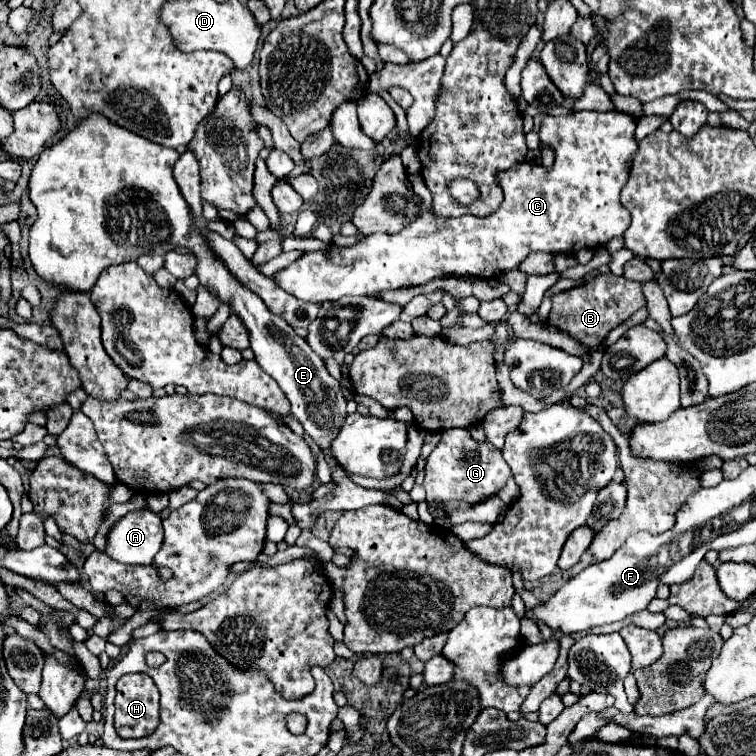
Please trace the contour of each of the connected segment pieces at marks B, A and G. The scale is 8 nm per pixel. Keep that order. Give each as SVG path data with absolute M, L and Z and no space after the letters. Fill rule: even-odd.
M604 273L604 275L596 275L592 281L588 281L582 287L574 287L558 295L552 295L552 311L548 323L568 331L576 341L592 349L602 345L606 335L614 327L624 323L640 307L644 307L644 295L640 283L630 281L626 277L616 277L614 273Z
M150 509L130 511L106 535L104 553L118 563L150 565L162 547L162 519Z
M450 429L440 433L440 443L428 455L424 465L424 489L426 501L464 501L468 505L478 503L480 499L496 495L512 471L502 459L502 453L488 441L476 443L468 429Z

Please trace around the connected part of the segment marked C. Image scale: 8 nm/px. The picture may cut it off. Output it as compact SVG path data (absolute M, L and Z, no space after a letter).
M576 111L564 117L546 117L538 135L540 145L548 145L554 151L554 167L546 173L544 167L522 161L514 167L500 171L496 175L498 185L502 187L504 199L500 207L486 215L462 215L456 219L442 219L432 215L432 197L428 187L418 175L410 175L410 183L414 191L424 199L422 217L414 223L406 225L402 231L388 235L388 233L374 233L362 237L352 247L336 247L332 245L330 251L312 251L304 253L298 261L280 269L272 279L278 287L286 293L298 297L300 301L310 303L324 303L334 301L344 295L374 295L386 289L400 289L400 287L416 287L426 285L434 277L442 275L476 275L482 279L490 279L494 275L502 275L510 269L516 269L522 259L526 259L532 251L548 251L548 253L566 253L578 249L594 249L604 245L612 237L620 237L626 227L630 225L630 213L620 203L620 191L628 179L628 163L634 157L638 147L634 139L636 119L622 111Z

